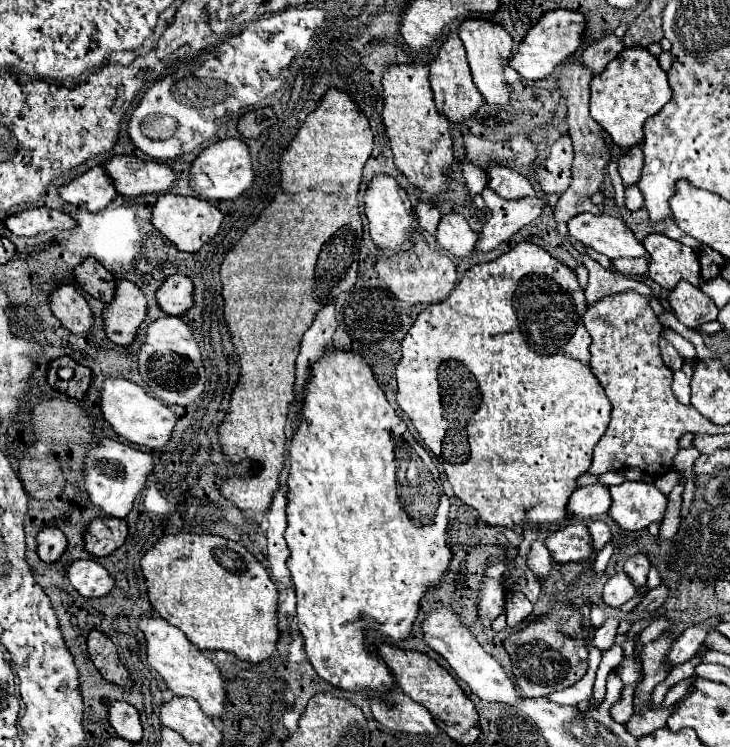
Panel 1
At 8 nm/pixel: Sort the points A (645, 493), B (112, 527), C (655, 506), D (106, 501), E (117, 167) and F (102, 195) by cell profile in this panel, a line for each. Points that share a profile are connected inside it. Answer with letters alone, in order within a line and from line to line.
A C
B
D
E
F

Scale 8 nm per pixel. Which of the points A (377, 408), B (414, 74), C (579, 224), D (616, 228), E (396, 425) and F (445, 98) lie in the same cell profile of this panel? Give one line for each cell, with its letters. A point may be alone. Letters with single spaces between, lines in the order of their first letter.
A E
B
C D
F

